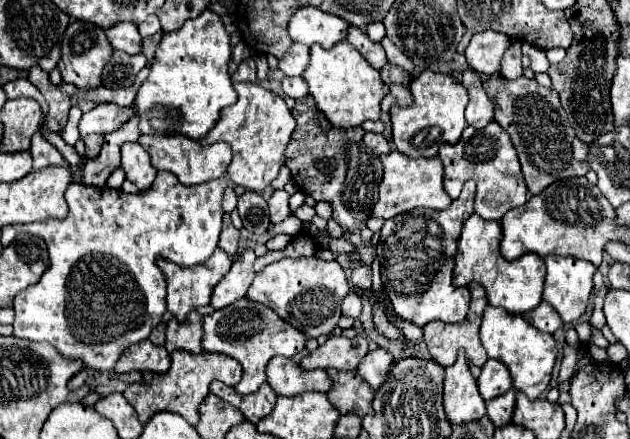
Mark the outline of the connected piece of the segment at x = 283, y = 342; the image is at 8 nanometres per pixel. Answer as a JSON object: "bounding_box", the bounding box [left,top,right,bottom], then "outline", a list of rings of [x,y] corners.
{"bounding_box":[203,299,307,395],"outline":[[[239,299],[237,303],[203,317],[203,329],[205,329],[205,335],[203,335],[205,351],[225,353],[241,363],[243,379],[239,381],[239,385],[235,389],[243,395],[255,393],[259,389],[259,385],[267,379],[265,365],[269,363],[271,357],[275,357],[275,355],[293,357],[295,353],[305,349],[305,341],[307,341],[307,337],[299,329],[295,329],[289,323],[285,323],[283,319],[279,319],[269,307],[251,303],[247,299]]]}

